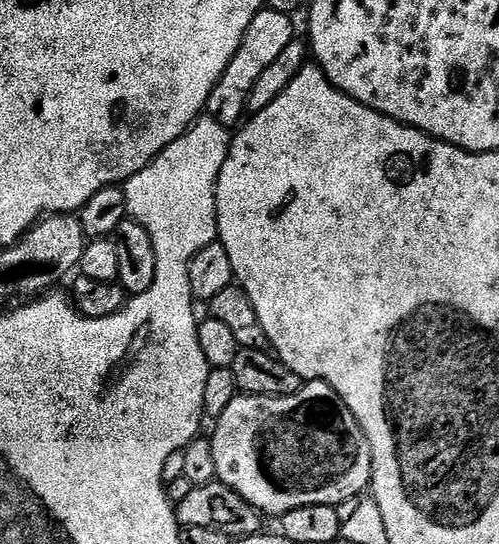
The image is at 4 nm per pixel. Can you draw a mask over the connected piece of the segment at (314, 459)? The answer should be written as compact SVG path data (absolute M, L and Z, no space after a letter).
M318 381L304 382L303 388L297 393L285 397L269 397L268 395L245 395L236 394L233 401L229 401L229 409L221 413L221 417L214 420L215 432L209 435L213 445L213 462L217 465L216 480L224 483L233 493L240 495L249 505L253 505L264 516L278 517L289 513L293 509L301 509L301 505L329 505L339 507L343 503L350 504L358 500L370 488L371 485L371 450L369 441L361 429L361 425L353 417L353 413L343 404L341 396L327 383Z

